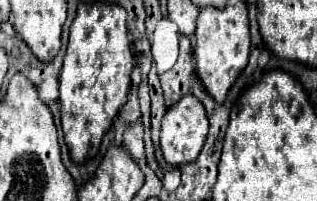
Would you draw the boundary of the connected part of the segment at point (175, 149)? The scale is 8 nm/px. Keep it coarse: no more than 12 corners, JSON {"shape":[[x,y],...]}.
{"shape":[[184,95],[162,119],[160,147],[176,167],[208,135],[204,105]]}

